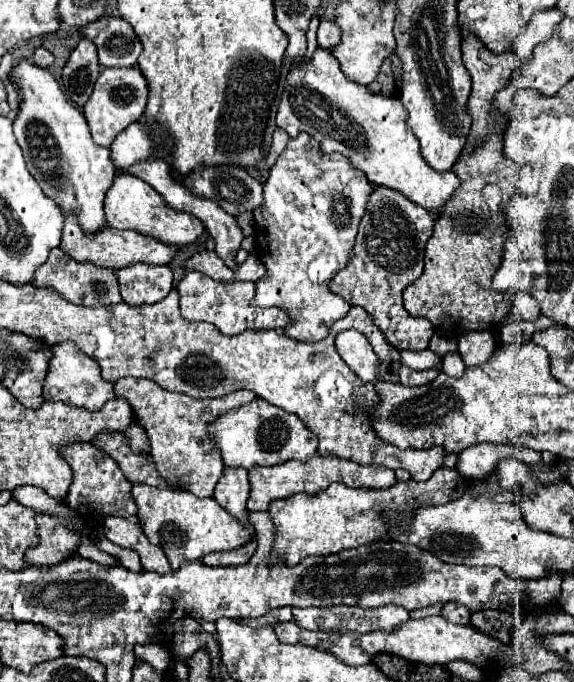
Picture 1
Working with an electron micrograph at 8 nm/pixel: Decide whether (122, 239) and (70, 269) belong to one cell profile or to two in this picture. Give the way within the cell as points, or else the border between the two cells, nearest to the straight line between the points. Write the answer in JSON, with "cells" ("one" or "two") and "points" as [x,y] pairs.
{"cells":"two","points":[[60,247],[63,252],[74,257],[77,262],[92,262],[101,268],[110,268],[116,271]]}

